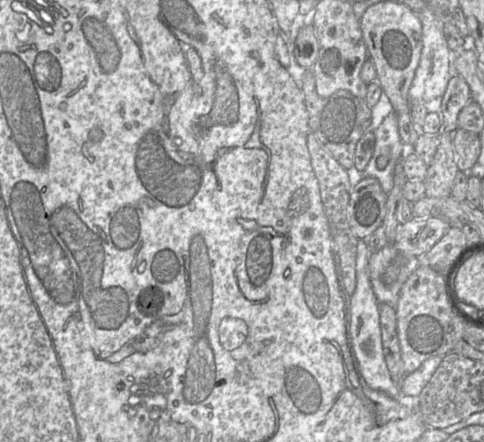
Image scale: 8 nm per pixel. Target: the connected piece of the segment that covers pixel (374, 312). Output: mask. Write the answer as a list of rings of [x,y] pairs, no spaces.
[[[359,240],[356,258],[356,290],[351,297],[350,325],[348,330],[348,340],[354,358],[355,367],[359,375],[370,388],[394,398],[406,407],[411,407],[410,409],[418,409],[418,398],[402,395],[399,385],[396,385],[391,379],[384,359],[380,328],[379,302],[373,291],[370,279],[370,255],[370,251],[366,243]]]

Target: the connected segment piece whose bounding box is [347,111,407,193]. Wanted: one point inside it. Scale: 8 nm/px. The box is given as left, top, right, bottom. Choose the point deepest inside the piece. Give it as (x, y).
(389, 149)

